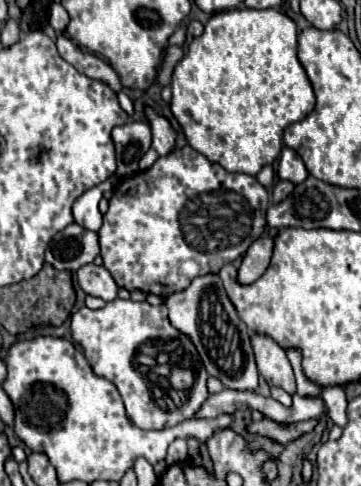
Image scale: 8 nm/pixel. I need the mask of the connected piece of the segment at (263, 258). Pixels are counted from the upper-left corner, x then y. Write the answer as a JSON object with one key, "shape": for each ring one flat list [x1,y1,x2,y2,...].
{"shape":[[262,236,262,238,254,240,252,246,248,248,248,252,244,254,242,262,240,262,236,282,242,286,254,284,264,274,264,270,268,268,272,248,274,248,274,240,270,236]]}

